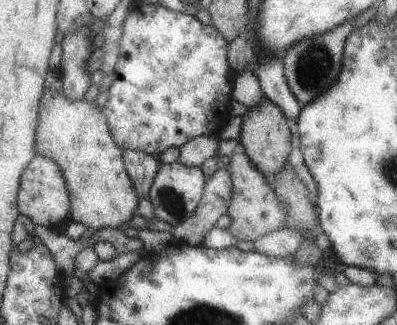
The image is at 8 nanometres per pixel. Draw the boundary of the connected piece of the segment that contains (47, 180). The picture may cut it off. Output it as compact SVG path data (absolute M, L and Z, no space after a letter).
M38 154L34 155L34 159L26 165L26 169L20 175L16 205L19 213L28 217L33 224L63 232L70 222L69 197L65 181L55 161Z

